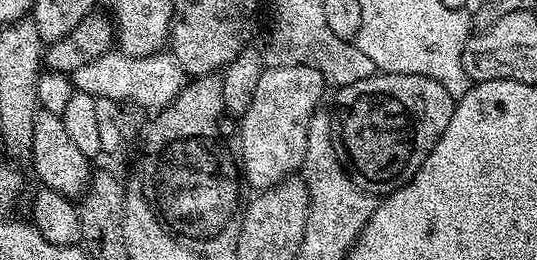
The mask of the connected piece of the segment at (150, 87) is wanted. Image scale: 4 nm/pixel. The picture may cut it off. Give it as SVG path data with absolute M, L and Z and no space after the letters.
M110 51L104 53L99 59L79 67L71 75L71 80L76 92L86 93L96 98L111 99L118 103L130 101L128 103L130 106L140 107L142 110L160 111L167 108L185 89L187 74L184 67L169 51L146 57L132 57L120 51Z

